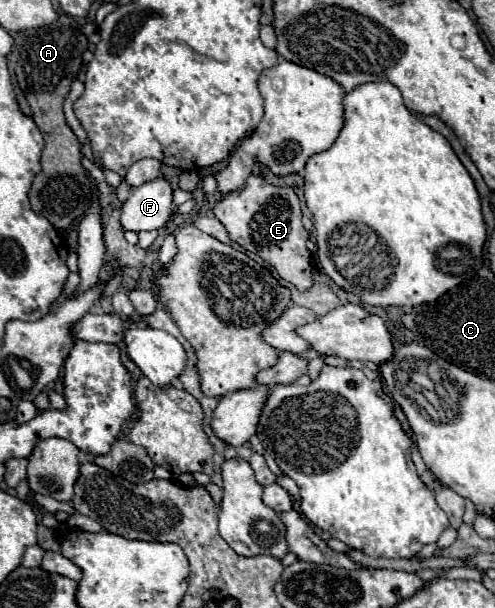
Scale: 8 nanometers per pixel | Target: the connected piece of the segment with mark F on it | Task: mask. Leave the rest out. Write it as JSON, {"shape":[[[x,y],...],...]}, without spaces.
{"shape":[[[159,176],[139,188],[131,190],[129,200],[123,204],[121,224],[123,230],[159,230],[173,212],[173,186]]]}

